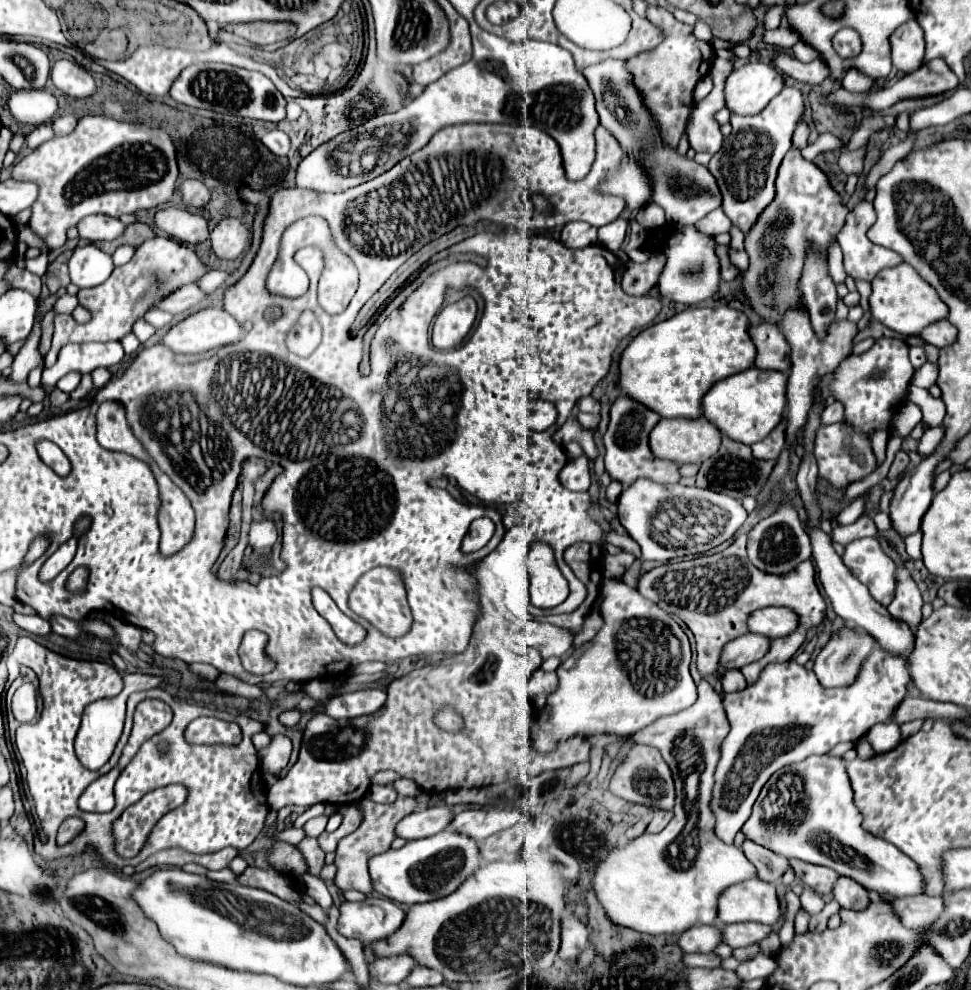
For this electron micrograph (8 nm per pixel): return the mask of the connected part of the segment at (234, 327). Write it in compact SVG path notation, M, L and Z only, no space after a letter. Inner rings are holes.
M204 309L174 325L162 339L174 353L206 353L240 341L246 329L222 309Z

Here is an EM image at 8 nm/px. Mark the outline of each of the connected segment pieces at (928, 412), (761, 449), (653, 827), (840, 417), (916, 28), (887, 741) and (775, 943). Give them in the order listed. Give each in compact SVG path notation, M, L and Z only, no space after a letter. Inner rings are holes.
M910 385L908 389L908 401L916 403L922 409L922 415L930 427L938 427L946 415L944 403L940 399L934 399L926 389L918 389Z
M784 423L774 429L764 441L752 445L754 459L778 459L780 451L784 449Z
M654 811L654 817L646 827L646 833L660 833L670 819L672 819L672 811Z
M834 401L834 403L830 403L824 411L822 411L822 427L826 427L826 425L832 425L832 423L842 423L844 421L844 407L838 403L838 401Z
M910 19L898 27L890 35L892 45L892 65L898 71L912 73L922 65L924 55L924 39L922 39L922 27L916 19Z
M880 723L866 733L866 739L876 753L886 753L900 743L900 727L898 723Z
M772 933L772 935L770 935L770 939L764 939L764 941L760 943L760 947L762 947L760 951L762 951L764 955L776 955L776 953L780 951L780 947L782 947L782 945L780 945L778 935L776 935L776 933Z

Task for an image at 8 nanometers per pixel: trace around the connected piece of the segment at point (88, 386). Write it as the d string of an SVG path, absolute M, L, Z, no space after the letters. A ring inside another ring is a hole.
M82 375L80 385L70 393L70 397L72 397L72 399L82 399L82 397L86 397L90 391L92 391L92 379L90 379L90 375Z

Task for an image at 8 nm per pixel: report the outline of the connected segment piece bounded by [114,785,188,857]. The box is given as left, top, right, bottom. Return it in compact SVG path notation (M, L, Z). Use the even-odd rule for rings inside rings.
M166 785L156 789L156 793L142 797L118 817L118 823L114 823L116 851L122 857L136 857L136 853L140 853L140 849L146 845L160 817L180 807L186 799L188 789L182 785Z

